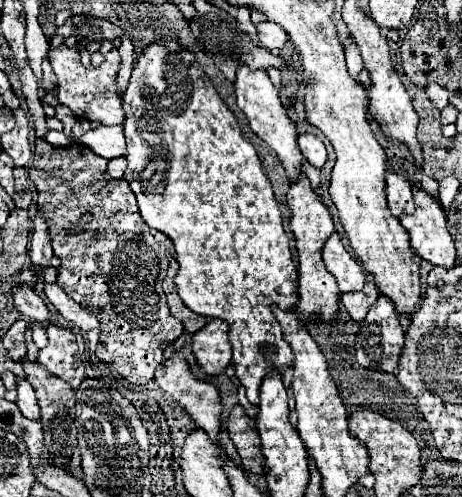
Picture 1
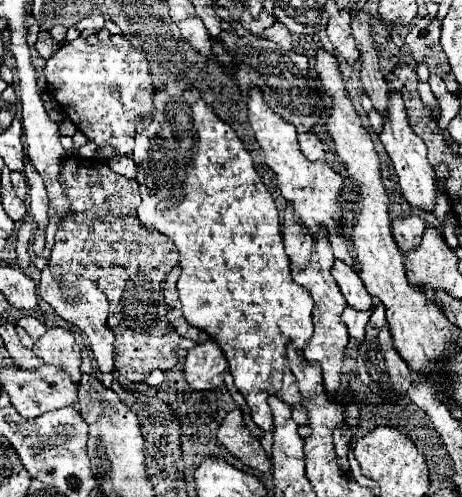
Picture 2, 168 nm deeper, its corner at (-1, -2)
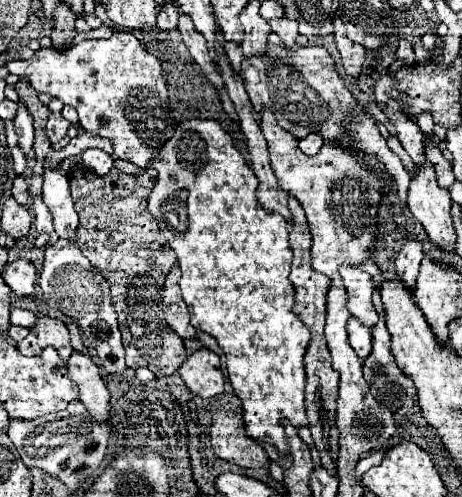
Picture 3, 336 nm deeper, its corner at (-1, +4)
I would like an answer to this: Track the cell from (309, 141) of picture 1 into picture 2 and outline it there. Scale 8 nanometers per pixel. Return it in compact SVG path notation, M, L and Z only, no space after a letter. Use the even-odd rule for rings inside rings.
M314 132L308 134L300 134L298 136L300 142L300 150L308 160L322 160L324 158L324 144L320 142L320 138Z

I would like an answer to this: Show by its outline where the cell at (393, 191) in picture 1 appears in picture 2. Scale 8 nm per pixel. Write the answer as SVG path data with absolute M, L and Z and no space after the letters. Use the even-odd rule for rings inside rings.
M414 216L400 218L392 224L394 240L404 254L410 252L410 248L418 248L420 240L422 240L422 232L424 232L424 222Z

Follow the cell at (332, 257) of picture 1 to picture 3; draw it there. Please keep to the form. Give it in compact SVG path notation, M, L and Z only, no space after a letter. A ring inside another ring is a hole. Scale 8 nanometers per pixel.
M342 266L340 276L348 294L350 314L358 316L366 326L374 326L378 322L378 314L372 306L372 292L374 292L372 276L354 266Z

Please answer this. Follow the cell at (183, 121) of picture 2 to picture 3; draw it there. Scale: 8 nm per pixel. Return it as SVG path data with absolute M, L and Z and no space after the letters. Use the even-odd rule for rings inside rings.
M188 118L180 124L176 124L174 136L170 140L164 142L162 148L156 150L154 154L156 158L150 160L150 166L158 172L158 182L148 198L148 210L152 212L152 216L158 220L160 230L164 232L168 246L176 252L178 256L178 264L182 270L182 278L180 278L180 290L182 290L182 298L188 306L190 314L190 322L192 326L196 326L198 330L212 334L218 340L218 346L222 348L222 352L226 354L226 368L228 368L228 378L230 384L234 388L234 394L240 398L242 402L242 410L244 410L244 424L246 424L246 432L248 436L256 438L256 440L264 440L272 446L276 446L282 454L288 452L286 446L286 436L284 436L284 428L280 426L280 418L288 418L292 422L292 426L308 426L306 420L306 404L304 404L304 384L306 384L306 374L304 374L304 354L306 348L310 344L310 330L308 326L302 322L302 318L298 314L294 314L294 286L288 278L290 272L290 262L292 262L292 250L288 246L288 222L276 214L276 212L268 212L266 208L258 206L256 200L256 186L258 180L254 178L254 172L250 170L250 166L246 164L242 152L234 146L232 136L220 126L220 122L216 120L200 120L200 118Z

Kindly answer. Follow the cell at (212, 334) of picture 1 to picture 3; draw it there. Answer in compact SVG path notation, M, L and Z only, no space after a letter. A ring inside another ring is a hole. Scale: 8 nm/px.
M200 348L192 352L178 372L184 384L200 398L212 398L224 392L224 376L220 372L220 358L208 348Z

